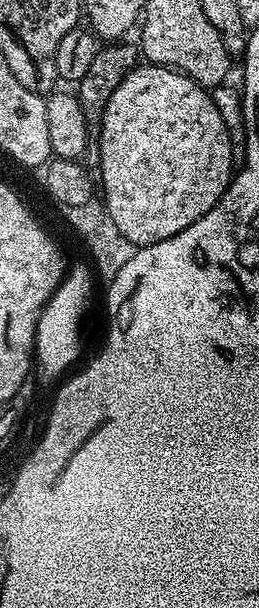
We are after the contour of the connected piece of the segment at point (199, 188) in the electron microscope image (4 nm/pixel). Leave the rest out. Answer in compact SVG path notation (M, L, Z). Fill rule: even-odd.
M139 63L137 68L126 75L124 82L120 82L120 86L116 86L116 94L112 94L112 98L108 98L108 106L102 115L102 127L97 129L96 139L100 150L98 168L100 173L102 172L102 180L100 176L101 199L120 234L124 234L129 242L137 246L164 242L168 238L180 234L180 230L192 226L192 222L204 218L204 214L208 214L208 210L216 207L220 198L226 193L226 187L230 184L232 173L236 168L236 161L232 154L232 142L228 138L224 118L220 118L220 110L216 110L213 95L195 80L185 76L184 73L175 72L173 68L163 68L160 64Z

